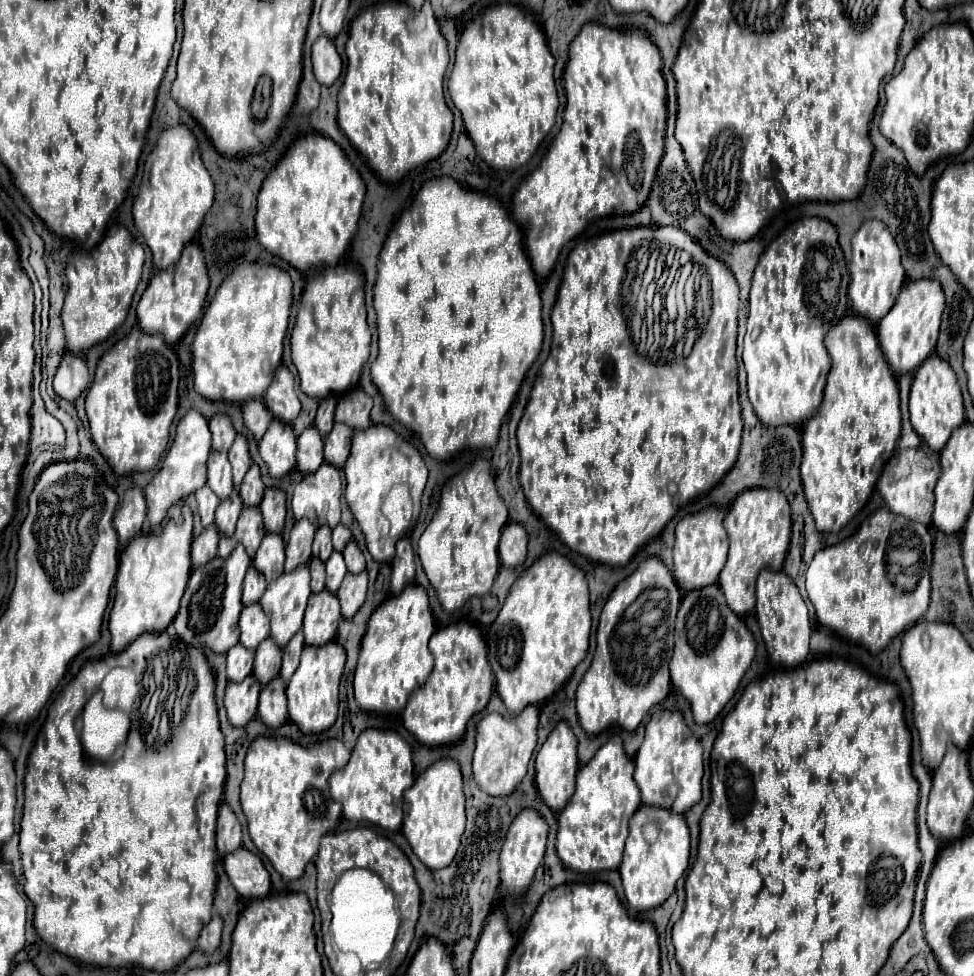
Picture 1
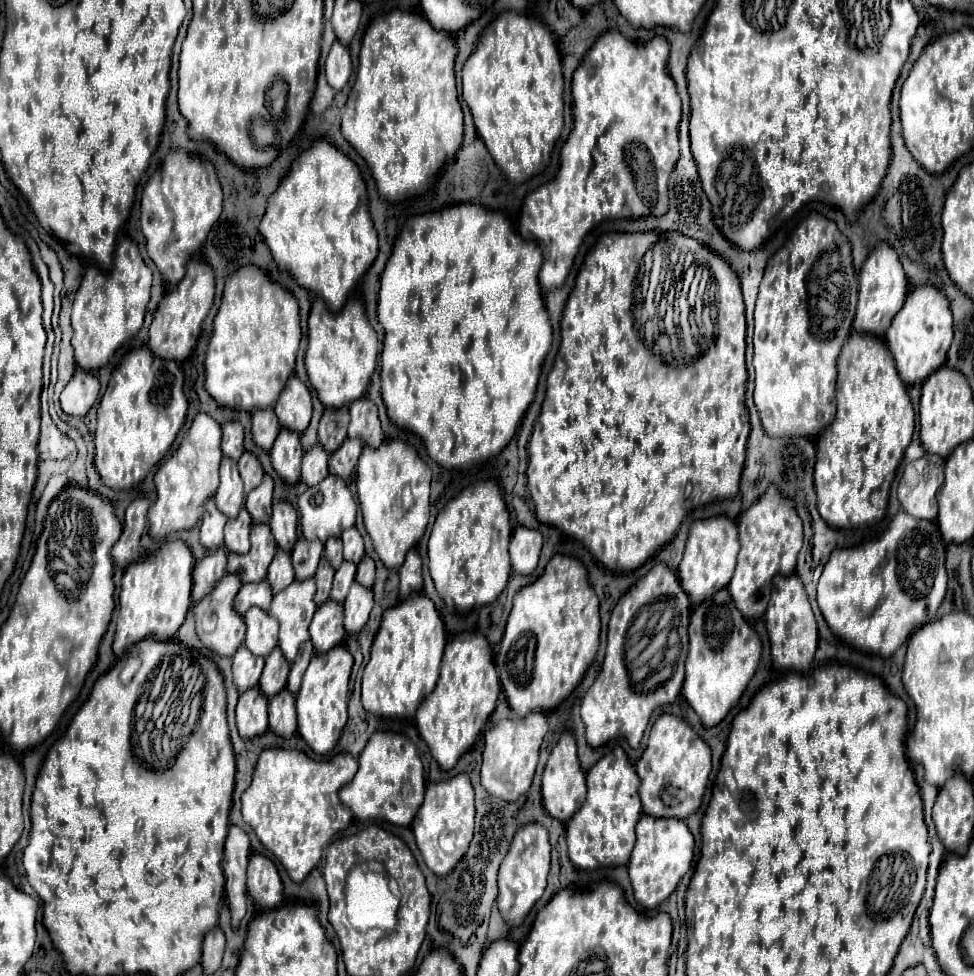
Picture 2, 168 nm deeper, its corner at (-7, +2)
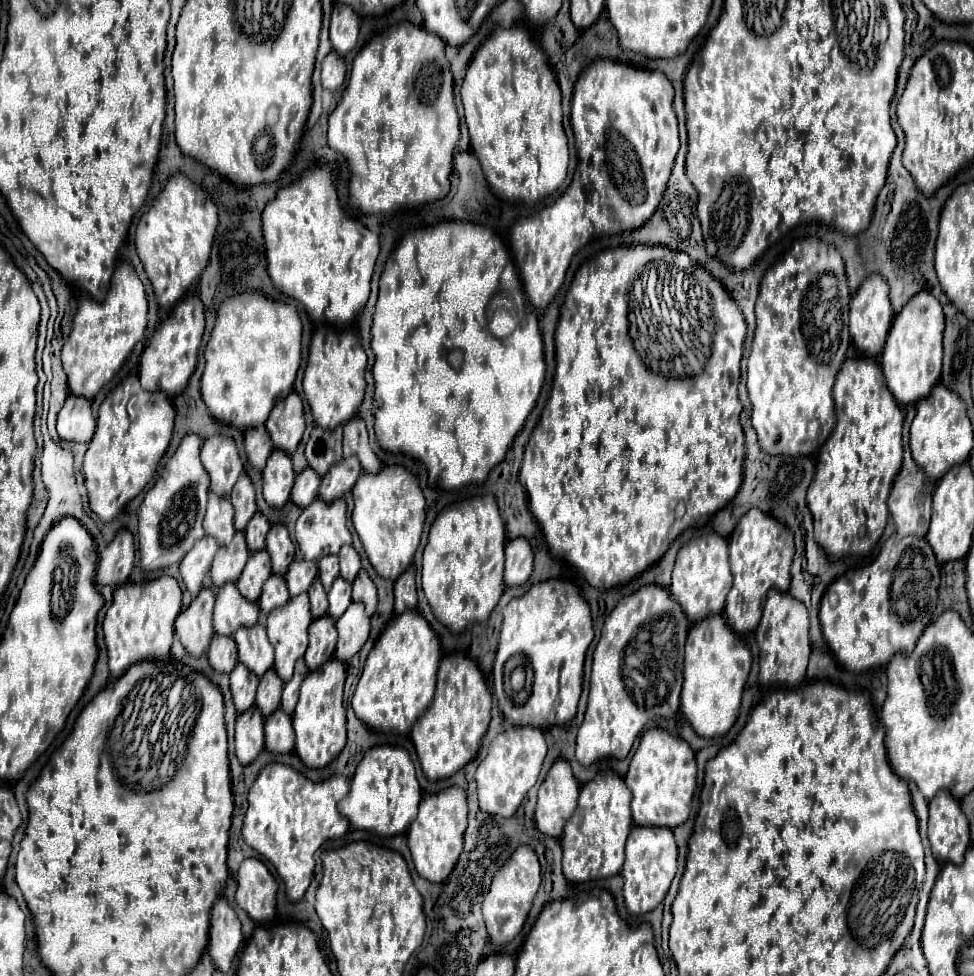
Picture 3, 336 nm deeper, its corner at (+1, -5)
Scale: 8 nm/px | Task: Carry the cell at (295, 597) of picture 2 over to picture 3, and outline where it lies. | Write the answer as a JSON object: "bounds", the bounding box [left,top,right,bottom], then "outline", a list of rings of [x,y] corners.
{"bounds":[266,593,310,681],"outline":[[[306,593],[290,597],[286,605],[274,609],[266,619],[268,639],[276,647],[274,669],[282,681],[288,681],[292,677],[294,663],[306,653],[306,629],[310,621],[310,601]]]}

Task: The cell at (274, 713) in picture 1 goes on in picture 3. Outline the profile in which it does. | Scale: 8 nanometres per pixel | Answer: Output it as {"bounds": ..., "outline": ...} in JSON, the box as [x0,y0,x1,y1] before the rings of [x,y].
{"bounds":[264,709,294,753],"outline":[[[278,709],[266,717],[264,731],[266,731],[266,749],[268,751],[272,751],[272,753],[292,751],[292,747],[294,747],[292,719],[282,709]]]}

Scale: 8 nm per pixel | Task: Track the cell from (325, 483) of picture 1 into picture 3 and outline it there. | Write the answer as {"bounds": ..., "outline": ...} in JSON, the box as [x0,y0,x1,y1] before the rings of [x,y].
{"bounds":[296,497,352,561],"outline":[[[320,497],[314,499],[312,505],[308,505],[302,515],[296,521],[296,541],[298,547],[304,555],[304,559],[310,561],[318,561],[326,555],[338,555],[342,545],[350,545],[352,543],[352,535],[348,531],[348,515],[346,515],[346,503],[344,499],[334,499],[332,503],[322,501]]]}

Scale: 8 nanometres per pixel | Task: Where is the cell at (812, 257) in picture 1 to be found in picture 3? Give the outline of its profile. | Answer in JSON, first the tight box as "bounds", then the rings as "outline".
{"bounds":[748,237,850,455],"outline":[[[820,237],[794,241],[792,249],[766,271],[756,299],[756,333],[748,357],[748,395],[752,403],[752,427],[758,433],[762,451],[768,455],[814,455],[832,433],[836,425],[832,385],[850,345],[848,301],[850,291],[840,251]]]}

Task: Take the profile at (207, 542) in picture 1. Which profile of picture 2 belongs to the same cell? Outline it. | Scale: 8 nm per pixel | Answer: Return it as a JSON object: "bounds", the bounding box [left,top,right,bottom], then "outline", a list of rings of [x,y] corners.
{"bounds":[192,548,226,604],"outline":[[[224,548],[216,552],[208,552],[198,566],[194,568],[194,584],[192,584],[192,602],[198,604],[208,592],[222,580],[226,574],[226,552]]]}

